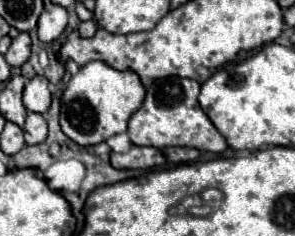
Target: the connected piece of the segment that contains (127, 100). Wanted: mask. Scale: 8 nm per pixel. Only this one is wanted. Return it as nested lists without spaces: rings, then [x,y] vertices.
[[[91,61],[71,77],[61,97],[61,129],[77,145],[89,147],[125,133],[131,115],[141,107],[145,89],[131,71],[117,71],[103,61]]]

